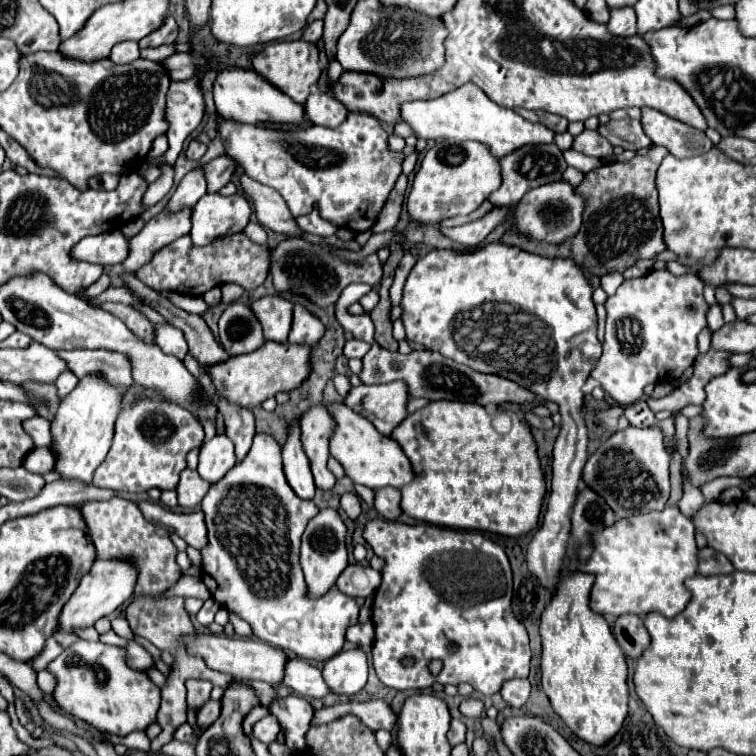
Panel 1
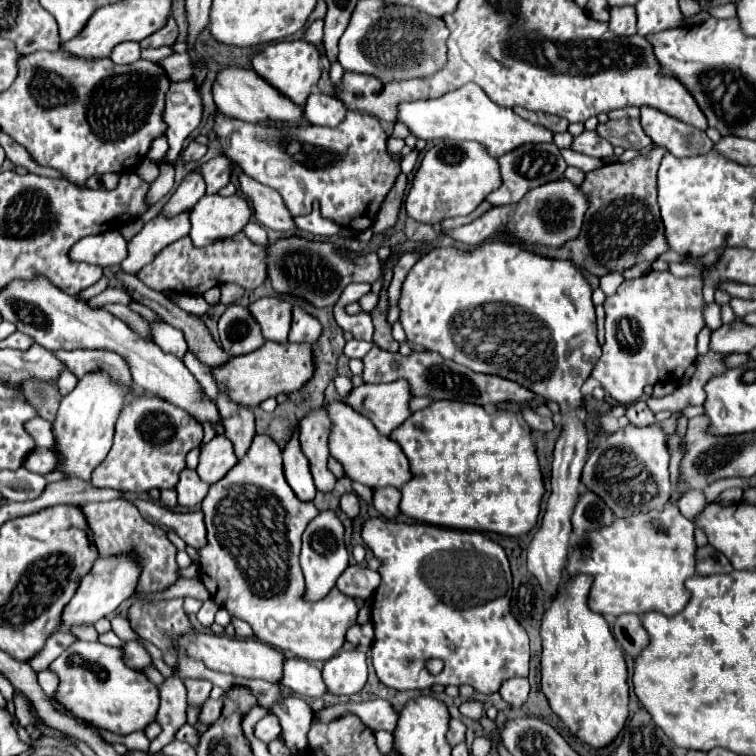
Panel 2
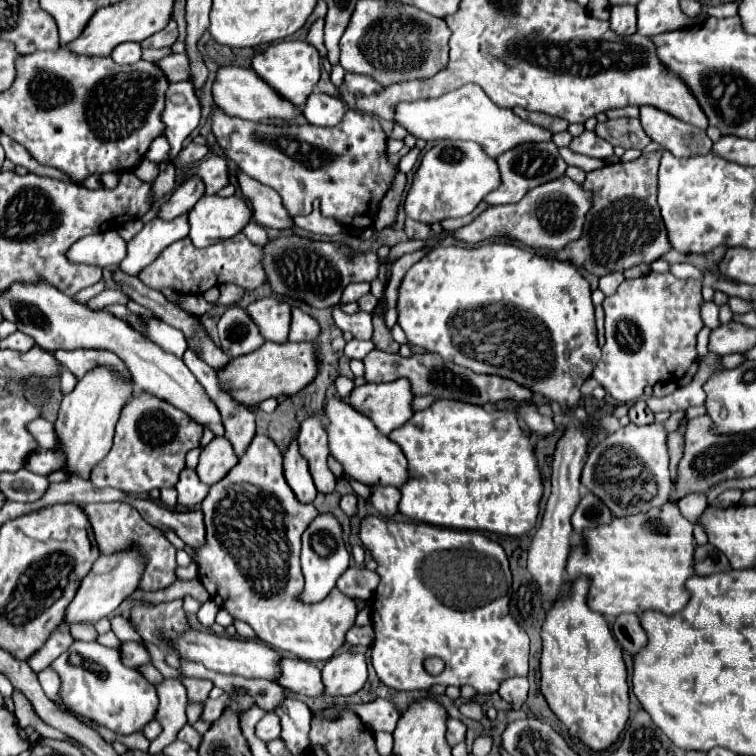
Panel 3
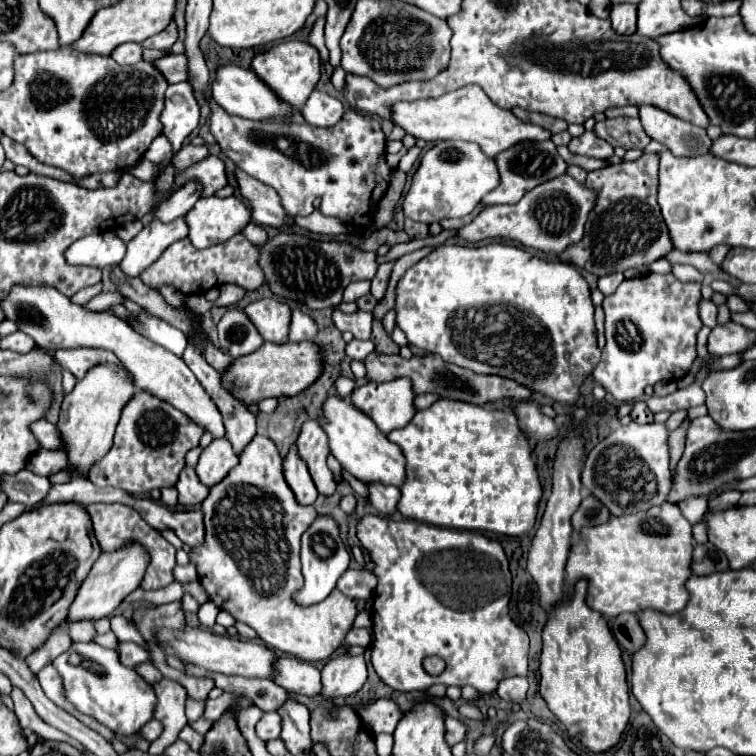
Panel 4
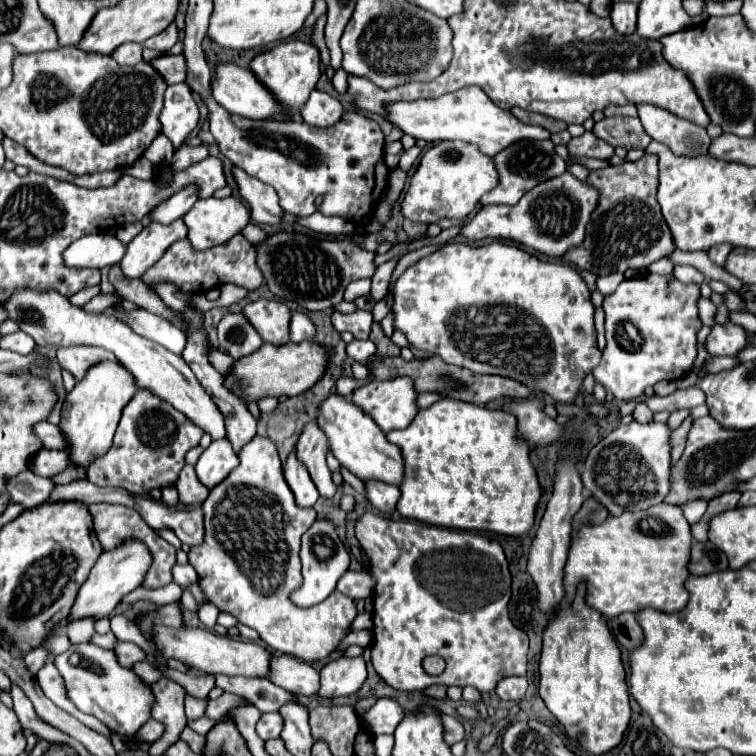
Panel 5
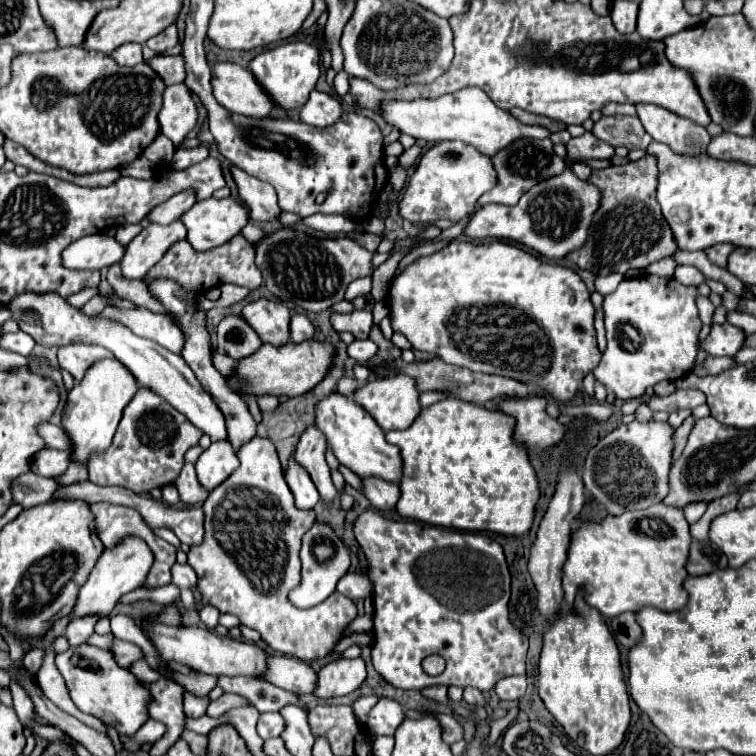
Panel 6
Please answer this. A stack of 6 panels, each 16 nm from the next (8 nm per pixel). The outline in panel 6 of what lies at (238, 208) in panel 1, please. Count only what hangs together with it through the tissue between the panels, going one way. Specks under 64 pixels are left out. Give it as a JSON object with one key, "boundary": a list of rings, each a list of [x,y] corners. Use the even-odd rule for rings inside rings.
{"boundary":[[[208,198],[186,210],[180,216],[180,222],[188,230],[186,240],[192,244],[192,248],[206,252],[226,244],[232,236],[236,236],[248,222],[248,212],[242,202],[234,198]]]}

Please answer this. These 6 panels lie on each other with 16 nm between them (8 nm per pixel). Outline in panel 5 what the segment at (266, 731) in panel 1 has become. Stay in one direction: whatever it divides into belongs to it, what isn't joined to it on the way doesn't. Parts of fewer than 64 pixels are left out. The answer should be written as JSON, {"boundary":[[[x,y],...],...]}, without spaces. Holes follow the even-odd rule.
{"boundary":[[[278,712],[262,714],[262,716],[260,716],[260,720],[258,720],[258,726],[256,726],[258,736],[260,736],[262,740],[278,738],[278,736],[280,736],[280,732],[282,732],[282,724],[284,724],[284,720],[282,720],[282,716],[280,716]]]}

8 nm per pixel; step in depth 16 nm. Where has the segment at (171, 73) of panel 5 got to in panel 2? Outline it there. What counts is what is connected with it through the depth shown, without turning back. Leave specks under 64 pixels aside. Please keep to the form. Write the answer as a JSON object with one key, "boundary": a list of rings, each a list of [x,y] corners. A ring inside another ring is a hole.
{"boundary":[[[172,54],[158,62],[160,68],[166,72],[170,82],[182,82],[192,78],[192,62],[188,60],[188,54]]]}

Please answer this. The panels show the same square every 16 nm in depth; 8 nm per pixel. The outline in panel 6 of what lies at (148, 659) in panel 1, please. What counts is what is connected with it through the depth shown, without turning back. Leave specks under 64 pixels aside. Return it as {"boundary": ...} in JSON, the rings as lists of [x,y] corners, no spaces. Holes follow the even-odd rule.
{"boundary":[[[114,638],[110,652],[116,656],[116,664],[120,664],[122,668],[128,668],[134,660],[144,658],[142,650],[140,650],[136,644],[124,642],[124,640],[118,640],[118,638]]]}

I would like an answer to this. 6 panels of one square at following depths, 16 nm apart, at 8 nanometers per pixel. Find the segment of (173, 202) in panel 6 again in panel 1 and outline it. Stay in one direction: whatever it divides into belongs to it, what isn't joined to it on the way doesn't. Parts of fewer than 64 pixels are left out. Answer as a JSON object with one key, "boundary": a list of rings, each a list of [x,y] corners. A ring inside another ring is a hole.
{"boundary":[[[194,168],[182,178],[182,182],[178,184],[176,192],[172,194],[172,198],[164,210],[174,214],[174,212],[180,212],[184,208],[192,208],[204,194],[206,194],[204,174],[200,172],[200,168]]]}

